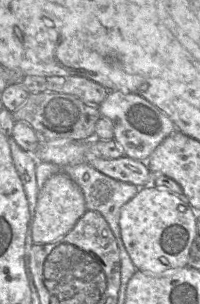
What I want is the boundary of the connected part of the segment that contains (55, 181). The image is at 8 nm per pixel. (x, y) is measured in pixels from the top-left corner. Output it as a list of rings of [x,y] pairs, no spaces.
[[[64,173],[54,174],[39,189],[35,213],[30,223],[34,244],[48,244],[66,235],[86,212],[86,204],[79,186]]]

